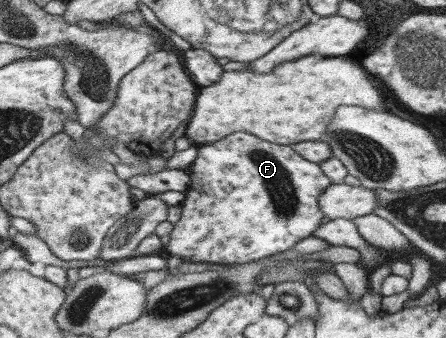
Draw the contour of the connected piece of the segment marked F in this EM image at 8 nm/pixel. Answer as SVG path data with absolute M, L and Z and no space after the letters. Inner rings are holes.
M233 133L233 135L223 137L221 141L202 145L203 147L197 146L195 159L186 168L190 182L188 183L187 189L183 192L185 200L180 205L180 218L174 223L173 229L169 232L169 241L163 247L170 256L175 255L175 257L179 257L182 261L191 263L214 263L215 265L222 266L253 262L267 258L271 254L279 253L280 251L291 250L294 243L306 238L317 229L319 221L324 216L318 208L319 195L331 184L329 179L323 175L317 163L303 159L291 149L290 145L269 143L263 141L263 139L257 139L253 135L247 135L247 133Z

